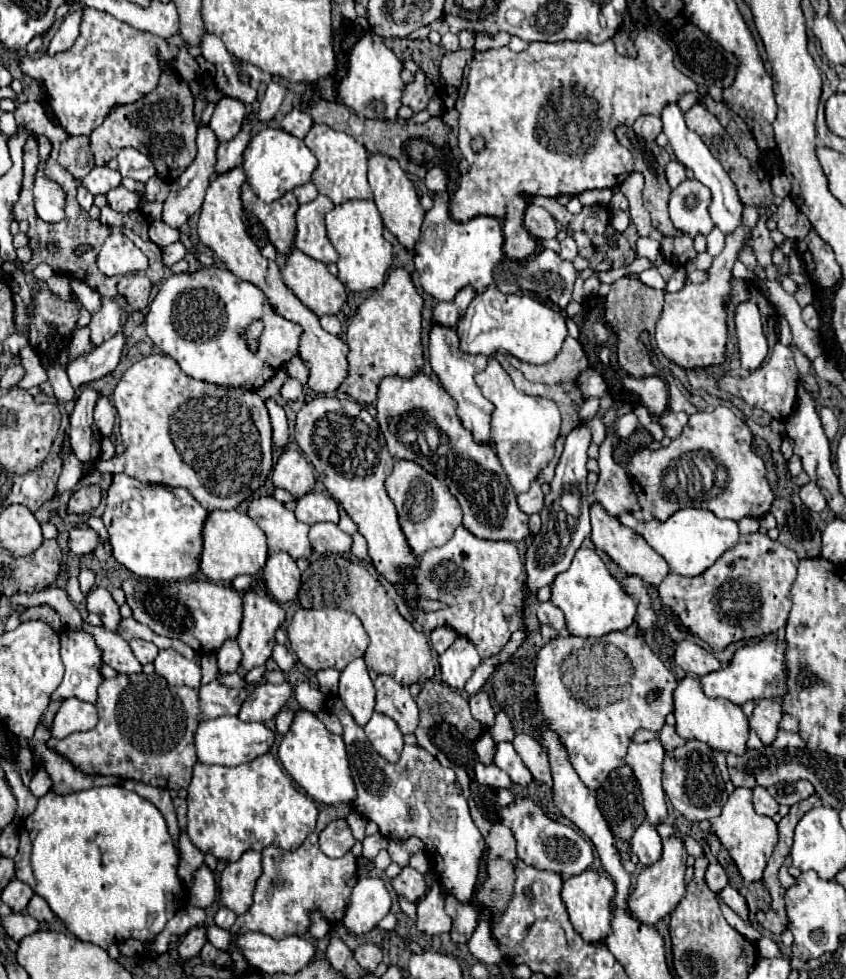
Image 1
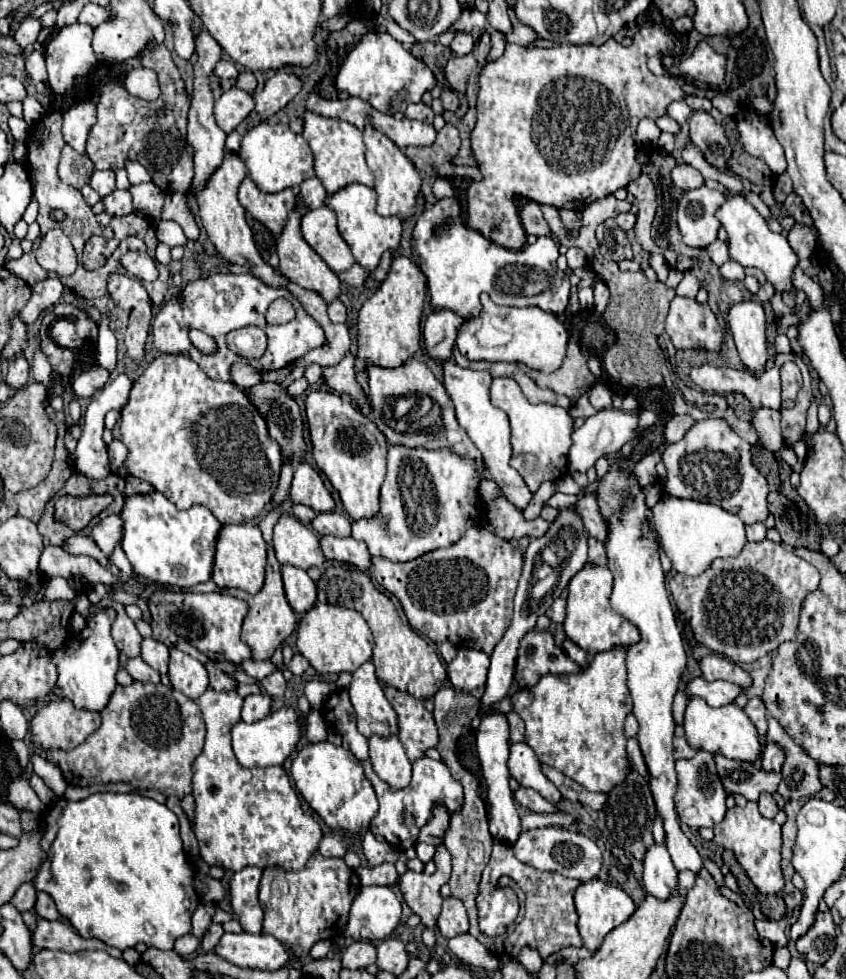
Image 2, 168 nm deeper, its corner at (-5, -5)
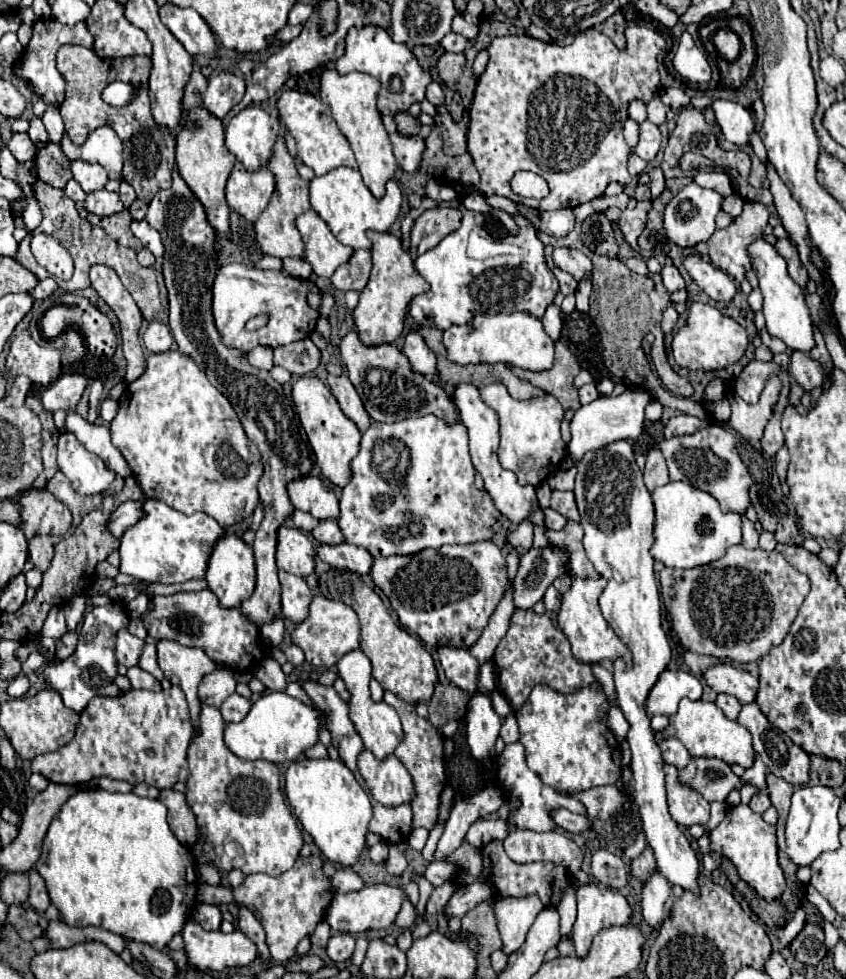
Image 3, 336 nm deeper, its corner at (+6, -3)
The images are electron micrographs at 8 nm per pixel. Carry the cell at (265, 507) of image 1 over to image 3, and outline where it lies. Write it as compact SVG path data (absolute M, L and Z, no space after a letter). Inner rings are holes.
M281 525L277 531L277 567L295 575L309 575L315 571L315 547L309 533L297 527Z

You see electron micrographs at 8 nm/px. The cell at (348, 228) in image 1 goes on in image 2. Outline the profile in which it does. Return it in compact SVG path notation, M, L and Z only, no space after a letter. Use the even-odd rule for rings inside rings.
M350 183L338 189L336 193L328 195L324 205L336 213L338 231L350 245L356 263L360 263L362 267L372 271L380 263L380 257L386 249L398 247L402 235L402 221L400 217L382 217L376 213L376 193L372 187L366 187L362 183Z

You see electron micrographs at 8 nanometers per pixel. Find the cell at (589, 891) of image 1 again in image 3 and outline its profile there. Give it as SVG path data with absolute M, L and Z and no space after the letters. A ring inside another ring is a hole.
M589 883L575 889L577 919L571 931L577 957L585 957L597 931L613 925L625 925L631 917L627 899L611 887Z

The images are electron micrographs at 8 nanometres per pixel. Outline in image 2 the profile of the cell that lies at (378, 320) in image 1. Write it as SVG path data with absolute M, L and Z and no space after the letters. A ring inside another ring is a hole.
M394 257L388 277L358 313L358 359L356 371L366 371L366 363L398 367L420 349L420 319L426 299L426 275L408 257Z

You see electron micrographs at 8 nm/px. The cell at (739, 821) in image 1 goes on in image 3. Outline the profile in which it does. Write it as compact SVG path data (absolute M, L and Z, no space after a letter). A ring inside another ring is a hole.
M741 803L737 807L731 807L725 819L713 831L709 831L709 841L711 841L711 851L721 853L723 857L731 859L733 865L737 867L739 877L747 885L751 885L765 901L773 901L781 897L785 889L785 877L777 863L775 827L765 823L761 815L753 813L749 805Z

